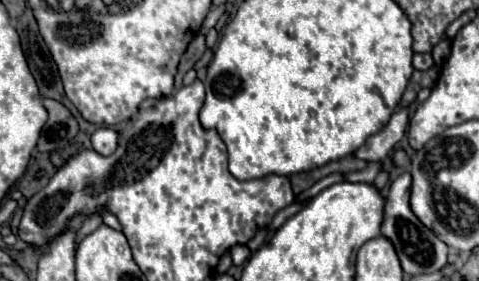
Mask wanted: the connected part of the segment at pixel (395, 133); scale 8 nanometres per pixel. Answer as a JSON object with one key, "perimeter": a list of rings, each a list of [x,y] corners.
{"perimeter":[[[401,107],[397,113],[391,115],[389,123],[381,131],[371,135],[361,145],[361,149],[355,151],[355,155],[363,161],[379,161],[379,159],[389,157],[395,143],[399,143],[399,139],[405,135],[407,123],[409,123],[409,109]]]}

